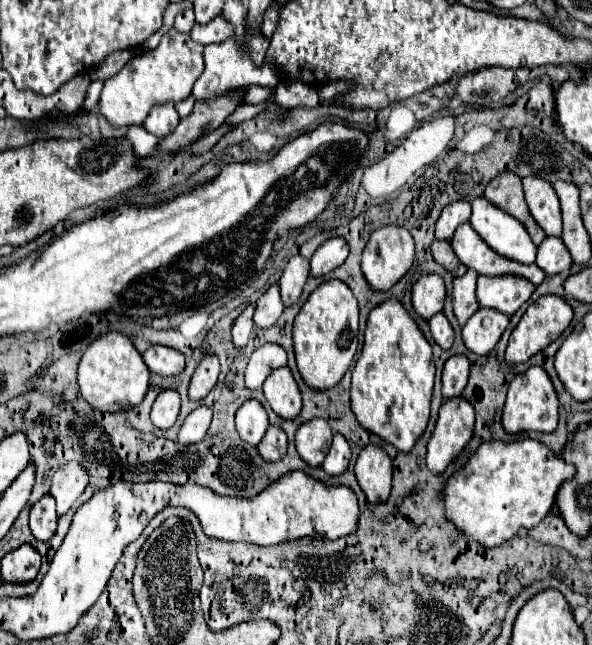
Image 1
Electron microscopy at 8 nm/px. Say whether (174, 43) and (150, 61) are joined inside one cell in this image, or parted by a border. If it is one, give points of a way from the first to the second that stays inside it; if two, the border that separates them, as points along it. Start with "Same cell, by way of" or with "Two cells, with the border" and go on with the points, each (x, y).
Same cell, by way of (168, 51), (154, 63)

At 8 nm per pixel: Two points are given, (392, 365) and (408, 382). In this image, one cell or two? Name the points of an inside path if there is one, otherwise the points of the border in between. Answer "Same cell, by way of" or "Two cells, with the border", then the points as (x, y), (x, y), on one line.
Same cell, by way of (400, 389)

